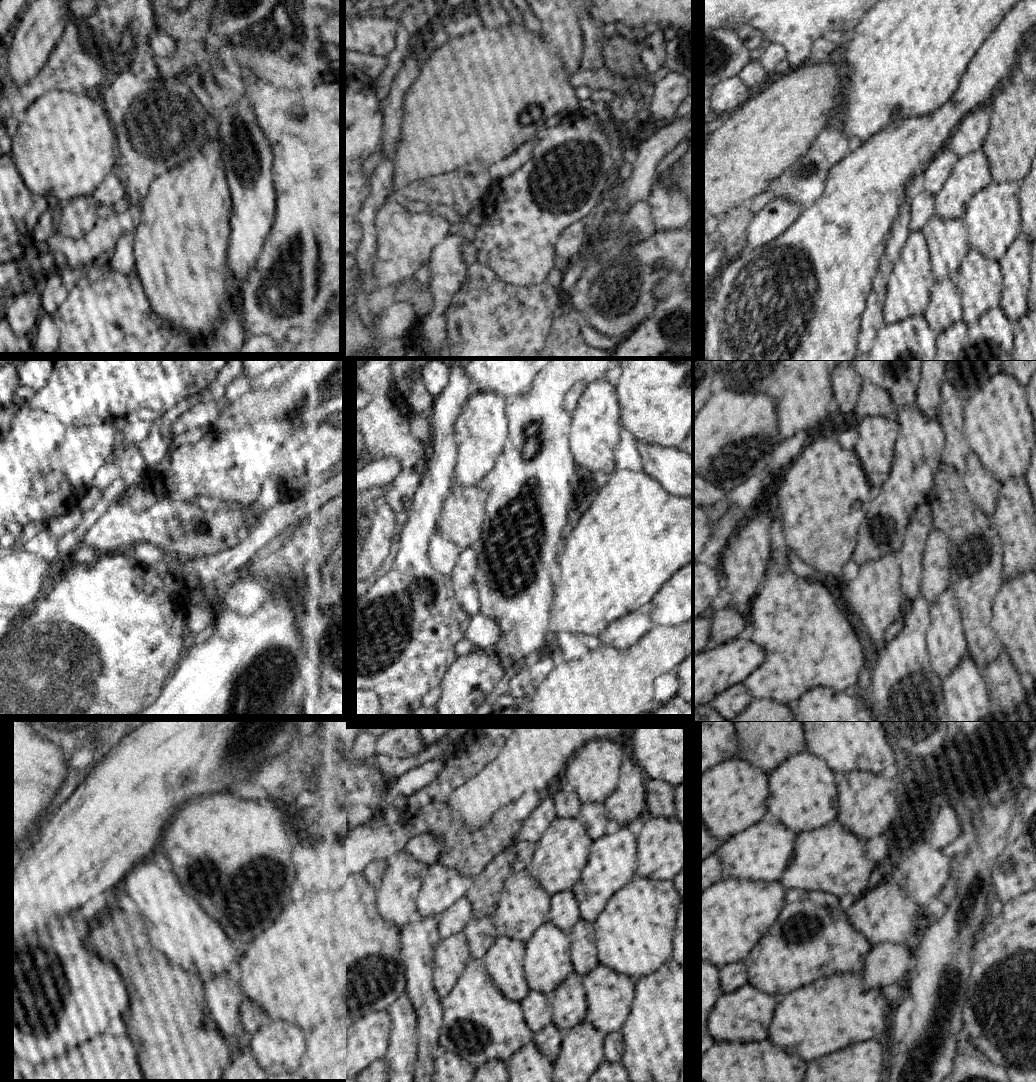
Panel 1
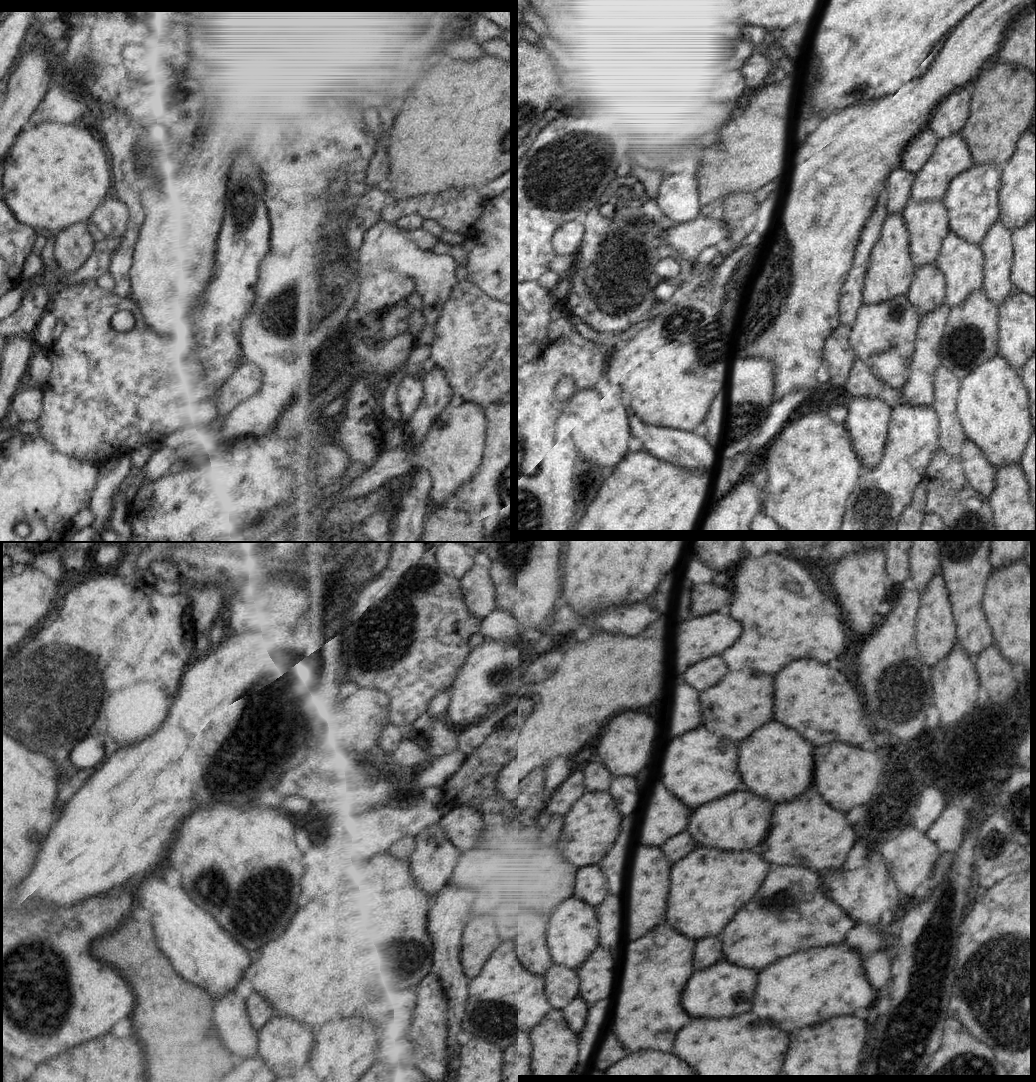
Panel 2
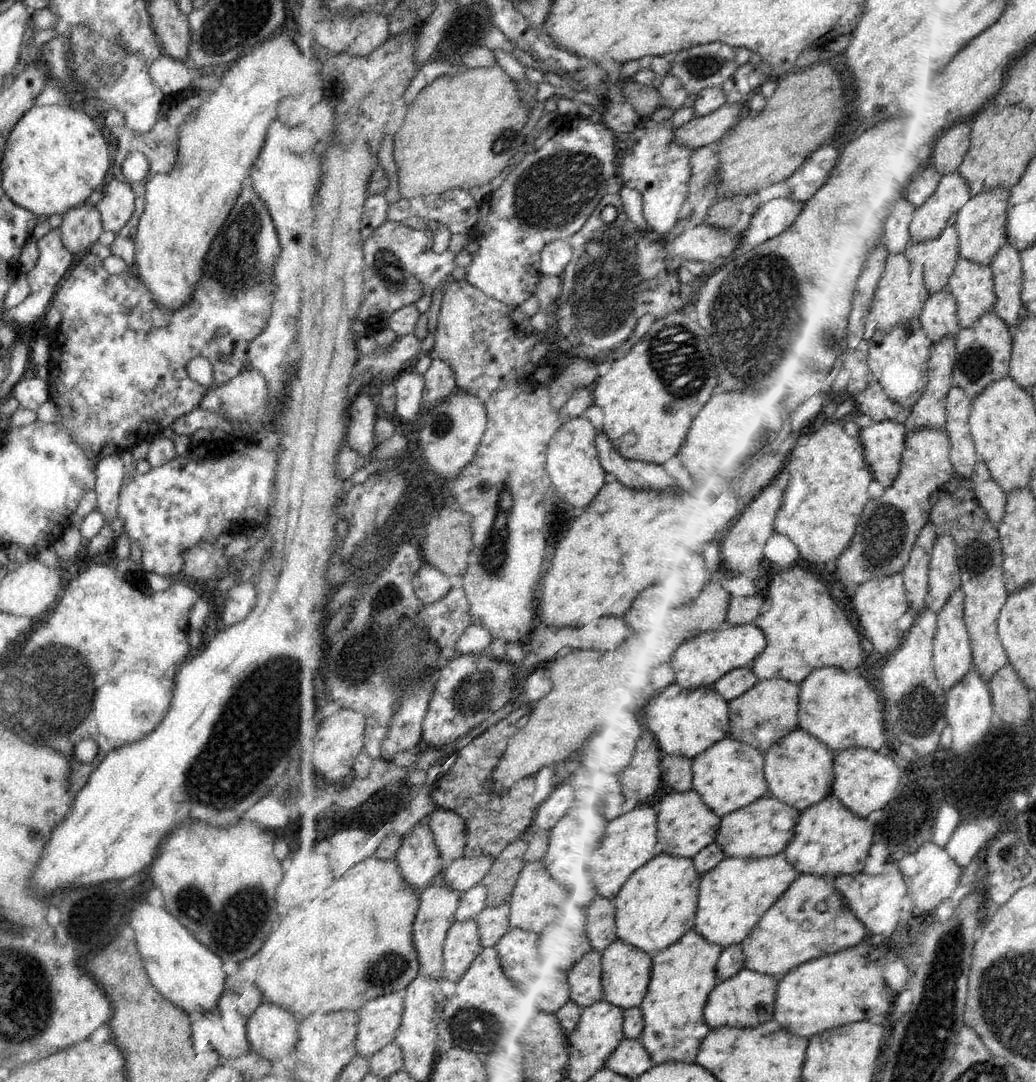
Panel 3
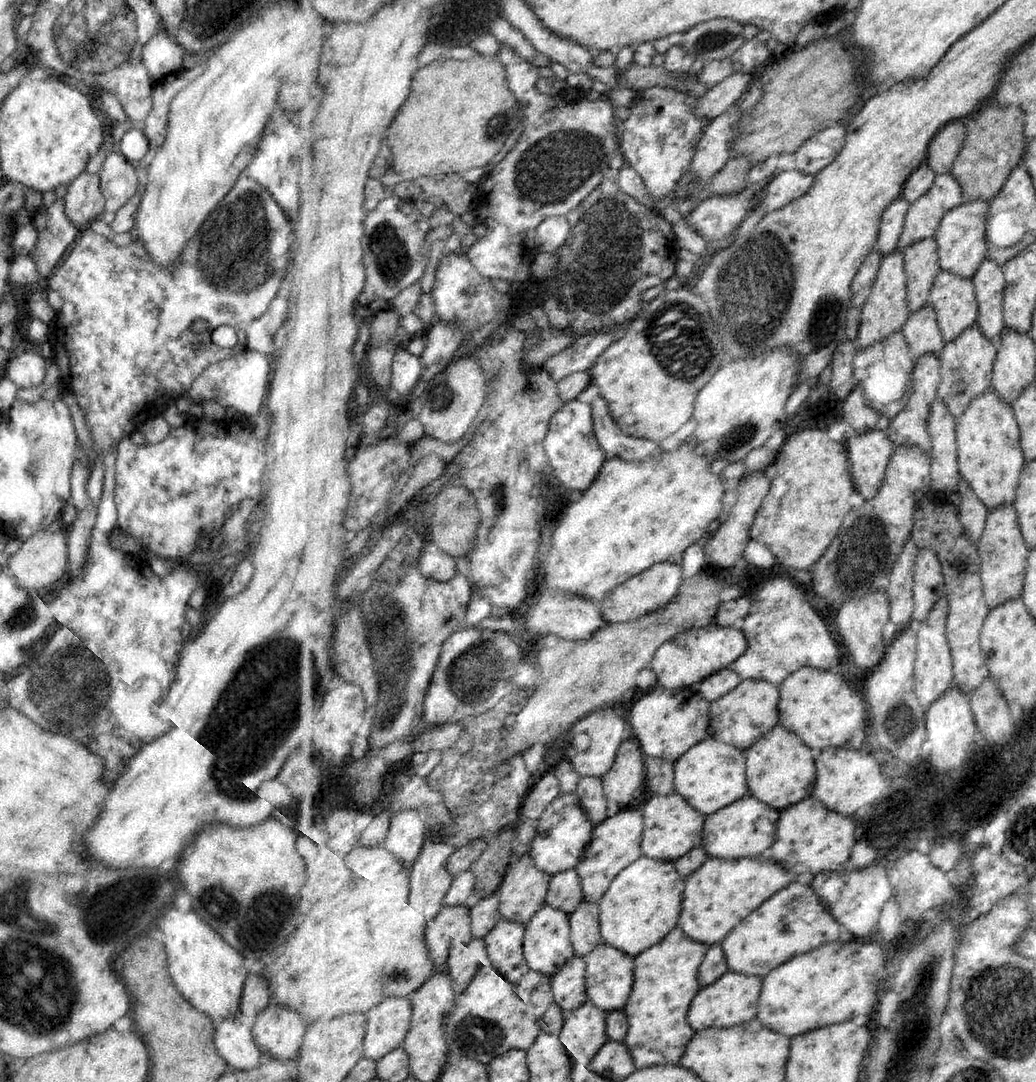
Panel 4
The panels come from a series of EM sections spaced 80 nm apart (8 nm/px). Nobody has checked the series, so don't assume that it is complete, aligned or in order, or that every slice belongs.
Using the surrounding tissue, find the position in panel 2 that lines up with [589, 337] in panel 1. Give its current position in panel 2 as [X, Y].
[589, 334]

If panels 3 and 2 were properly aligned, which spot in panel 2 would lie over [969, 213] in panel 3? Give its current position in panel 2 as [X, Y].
[956, 199]

